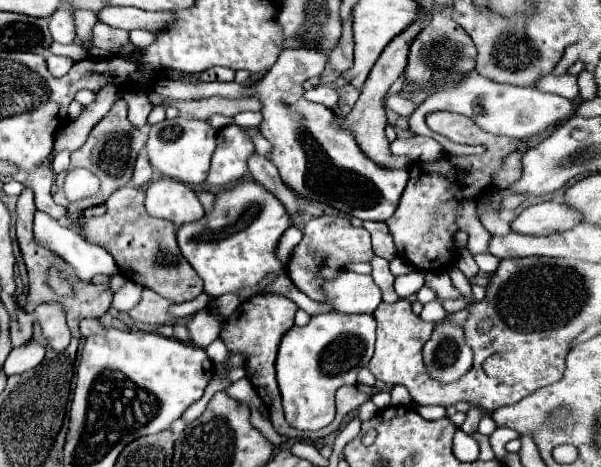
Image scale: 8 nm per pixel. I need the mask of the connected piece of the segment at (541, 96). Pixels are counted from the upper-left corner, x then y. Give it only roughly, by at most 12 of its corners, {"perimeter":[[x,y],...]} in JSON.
{"perimeter":[[465,73],[429,95],[409,129],[451,155],[481,155],[425,125],[431,111],[469,115],[493,135],[527,139],[573,117],[565,97]]}

